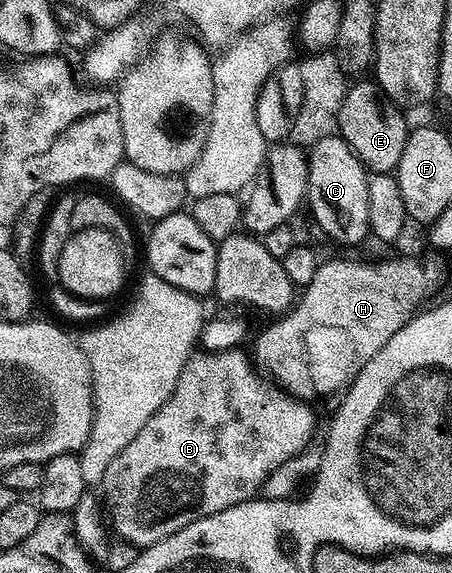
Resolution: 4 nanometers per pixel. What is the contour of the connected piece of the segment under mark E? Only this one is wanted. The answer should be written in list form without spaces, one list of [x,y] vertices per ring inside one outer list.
[[[359,79],[350,86],[341,104],[338,125],[338,136],[357,155],[357,159],[372,173],[394,174],[401,163],[401,155],[405,152],[405,139],[409,132],[409,124],[403,118],[404,110],[392,103],[381,91],[381,87],[371,79]]]

